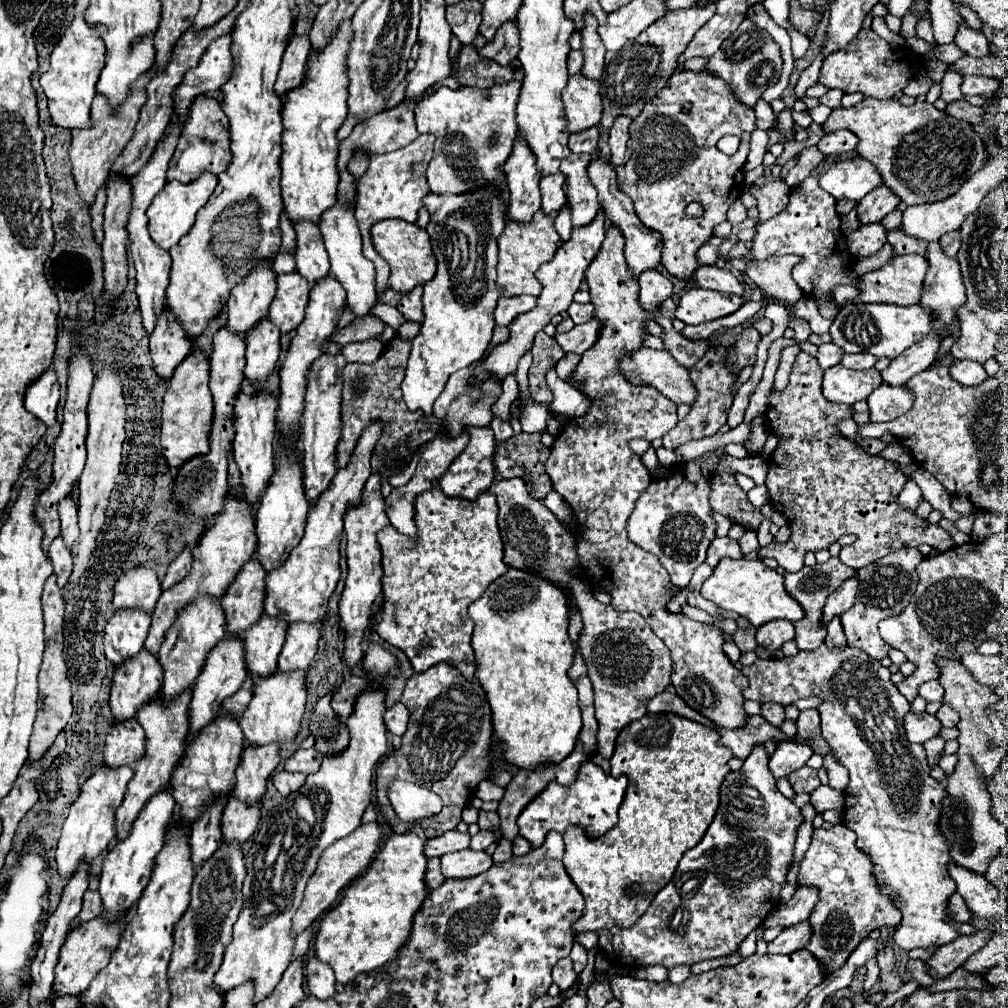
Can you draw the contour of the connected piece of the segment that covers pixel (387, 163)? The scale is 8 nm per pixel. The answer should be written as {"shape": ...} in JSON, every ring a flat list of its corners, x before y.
{"shape":[[420,134,412,144,404,146,404,148,398,148,398,150,386,152,386,154,372,154,368,170,358,180,354,218,356,218,356,224,358,224,362,240,364,240,364,256,368,260,372,260,376,266,378,294,384,292,388,286,388,264,378,254,374,254,374,246,370,240,370,228,372,228,372,224,376,224,384,218,404,218,408,222,416,222,418,210,422,208,422,198,430,192,424,172,432,158,432,146,434,146,434,136]]}

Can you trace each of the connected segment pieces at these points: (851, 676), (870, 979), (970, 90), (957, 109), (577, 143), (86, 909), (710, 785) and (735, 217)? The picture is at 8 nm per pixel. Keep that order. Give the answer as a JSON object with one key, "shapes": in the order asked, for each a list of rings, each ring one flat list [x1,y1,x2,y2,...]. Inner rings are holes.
{"shapes":[[[820,644,812,652,800,650,796,656,790,658,756,660,752,666,744,666,742,674,750,682,746,698,756,702,778,702,782,706,788,706,788,700,794,698,822,698,822,704,818,706,822,718,822,736,830,744,838,764,842,764,850,774,850,784,844,790,844,824,856,832,856,846,872,856,882,892,902,912,902,922,894,934,894,942,904,950,912,950,942,946,962,934,976,932,972,924,954,922,945,912,948,899,956,892,955,882,946,868,952,860,948,844,938,832,940,800,946,796,946,792,944,784,936,782,930,776,924,746,914,744,904,736,904,716,910,712,910,702,892,684,890,670,884,668,878,660,872,660,868,654,860,652,858,648,828,648,826,644],[894,892,898,892,898,898,892,898]],[[872,958,865,964,867,968,866,979,864,982,864,991,869,991,875,985,879,976,879,968,876,962,876,958]],[[966,76,962,82,962,92,966,96,970,94,982,94,988,96,1000,88,1000,82,990,76]],[[956,100,956,102,950,102,946,112,958,120,964,120,972,126,976,126,976,120,980,120,980,116,984,116,984,108,982,106,972,106,968,104,966,100]],[[592,126,584,132,572,132,570,140,568,140,568,146,576,154,580,154,580,152,592,154,598,148,598,140,600,140,600,130,596,126]],[[88,890,88,892,84,894,82,912,80,912,80,916,72,922,72,928,76,928,80,922,86,922,86,920,96,918,100,912,102,912,102,900,100,900,100,894,98,894,98,892,90,892,90,890]],[[676,714,644,716,620,732,616,750,610,758,610,774,626,774,630,782,618,812,618,824,596,838,588,836,588,832,580,826,570,826,564,832,564,868,584,894,586,912,582,916,586,918,586,924,592,922,592,930,614,926,632,928,632,924,648,910,656,892,668,884,676,864,680,862,680,856,702,840,702,834,712,824,718,808,718,788,724,776,730,772,728,760,732,758,732,752,718,746,718,738,720,736,716,736,716,732,710,728]],[[736,200,736,204,732,204,730,210,728,210,728,222,732,226,738,226,744,220,746,220,746,208,744,208,744,204,740,200]]]}

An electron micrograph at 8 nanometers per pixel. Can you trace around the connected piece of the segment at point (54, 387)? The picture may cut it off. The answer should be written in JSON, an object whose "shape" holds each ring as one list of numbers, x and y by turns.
{"shape":[[50,366,44,376,38,376,32,384,28,384,26,392,26,410,40,418,46,426,56,422,56,406,60,402,60,384,56,380,56,372]]}

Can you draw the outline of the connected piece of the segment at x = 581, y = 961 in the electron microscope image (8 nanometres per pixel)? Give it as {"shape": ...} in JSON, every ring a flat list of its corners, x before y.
{"shape":[[574,942,574,946,572,946,572,952,570,952,570,958,572,958,572,962,574,962,574,970,576,970,576,974,580,974,582,970,584,970,584,966,586,966,586,948,580,944,580,942]]}

